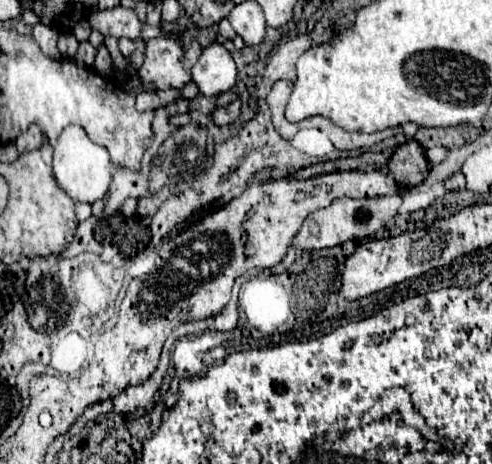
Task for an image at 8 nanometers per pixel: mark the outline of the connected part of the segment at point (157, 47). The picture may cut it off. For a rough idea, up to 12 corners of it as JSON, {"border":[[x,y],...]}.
{"border":[[172,38],[146,42],[138,70],[148,92],[184,88],[182,46]]}

